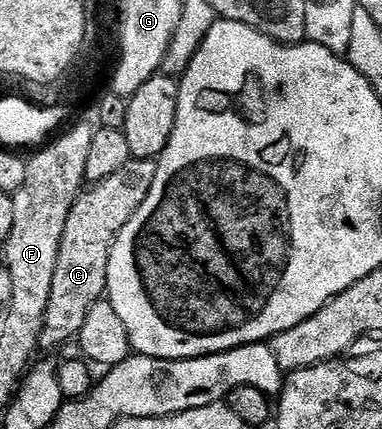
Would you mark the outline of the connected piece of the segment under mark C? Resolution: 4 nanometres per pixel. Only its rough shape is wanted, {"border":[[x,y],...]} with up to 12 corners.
{"border":[[157,161],[87,185],[68,212],[38,345],[77,339]]}

